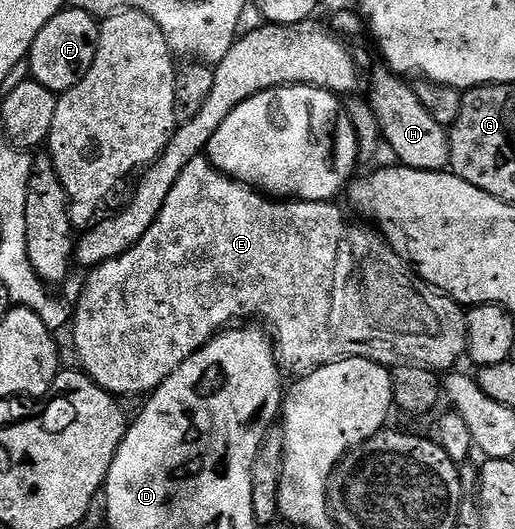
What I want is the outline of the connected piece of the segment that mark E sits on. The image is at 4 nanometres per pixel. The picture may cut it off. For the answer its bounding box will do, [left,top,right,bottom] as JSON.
[73,156,469,395]

